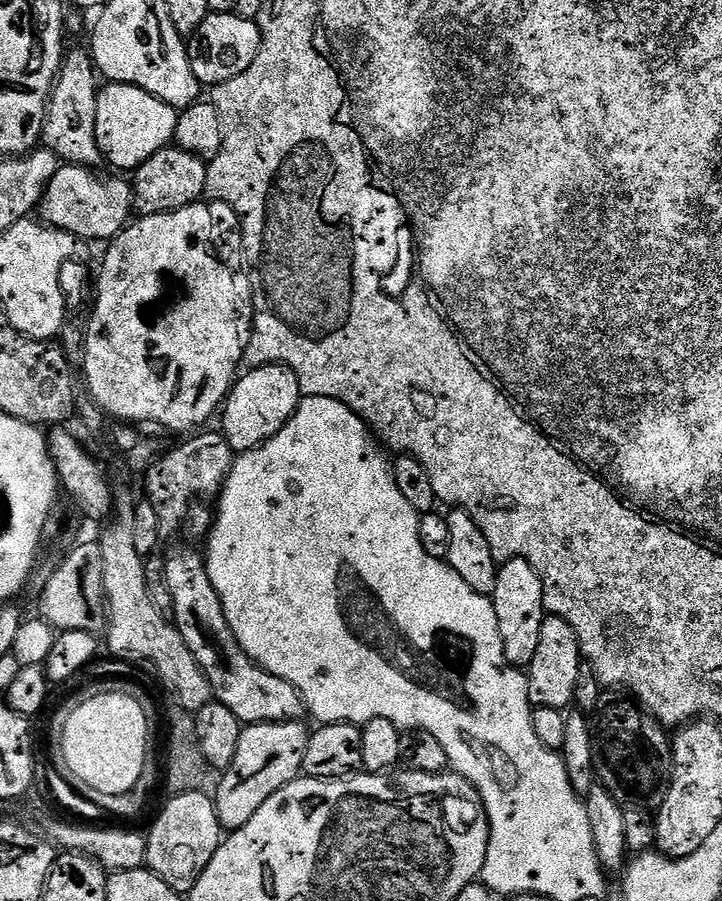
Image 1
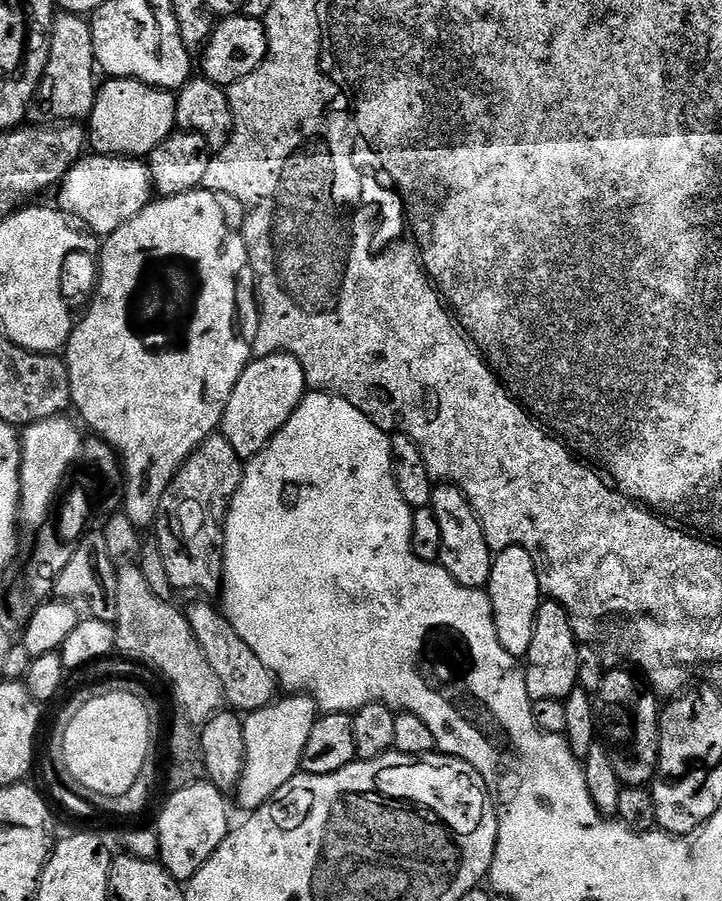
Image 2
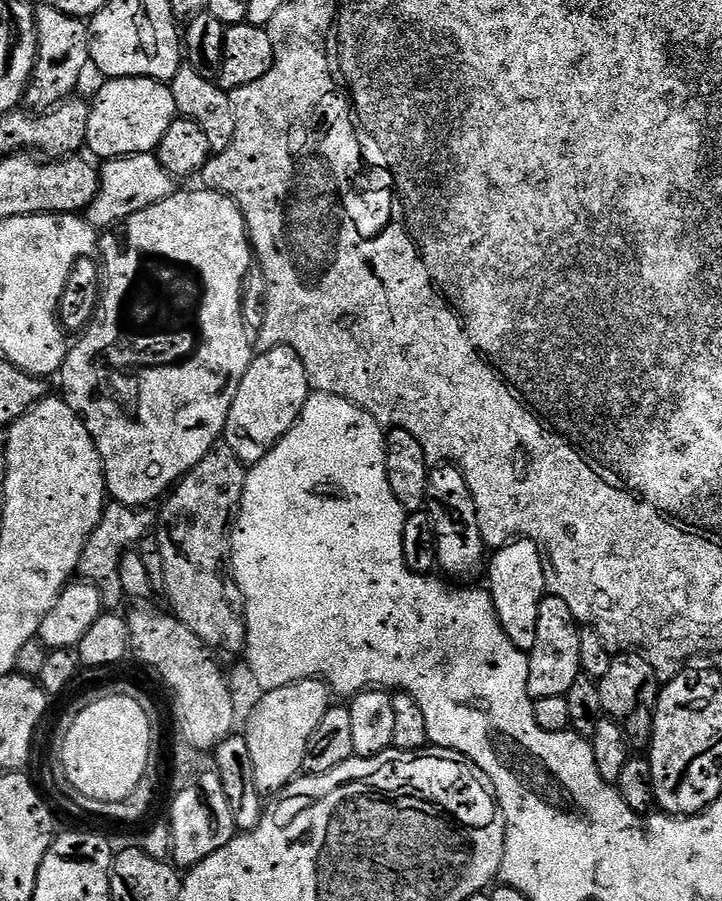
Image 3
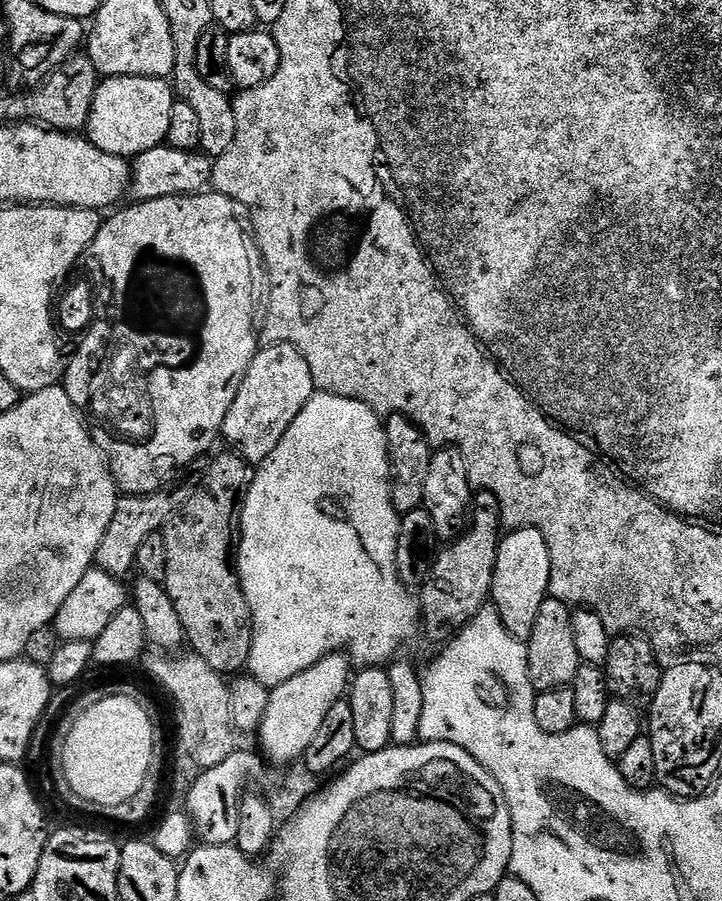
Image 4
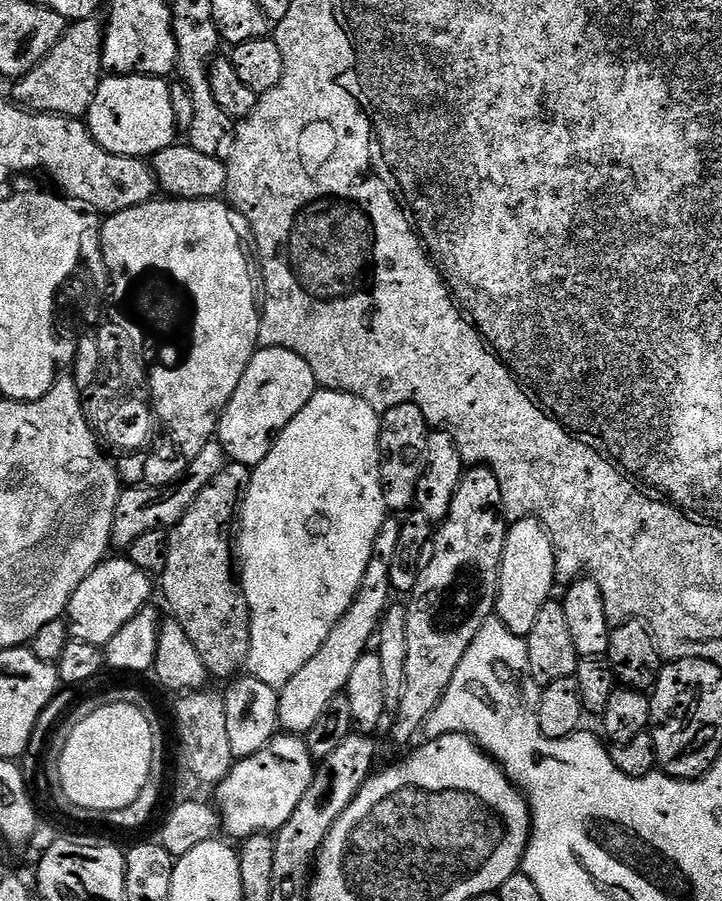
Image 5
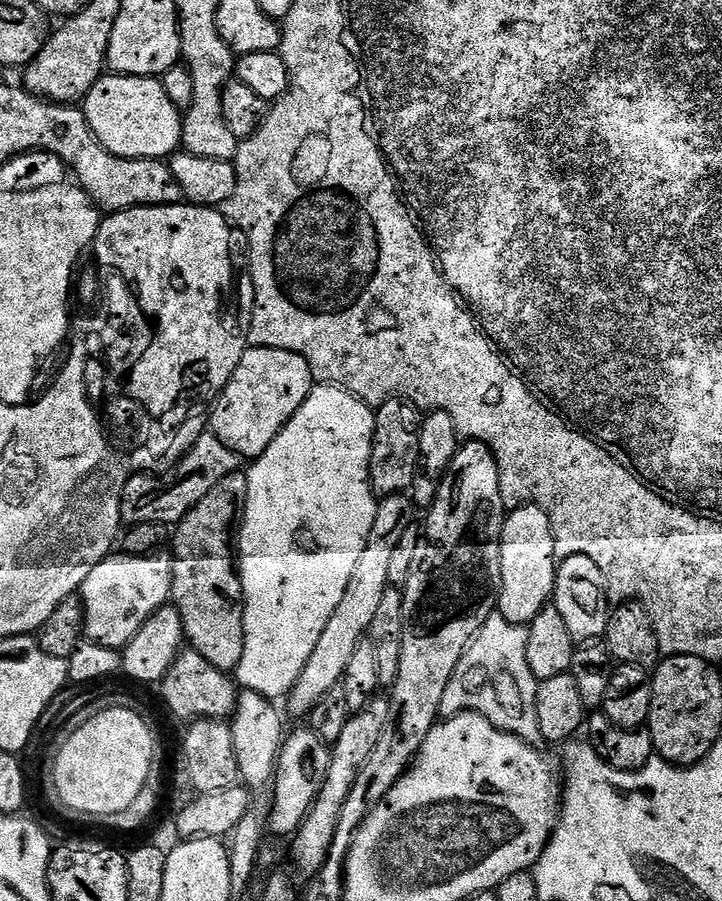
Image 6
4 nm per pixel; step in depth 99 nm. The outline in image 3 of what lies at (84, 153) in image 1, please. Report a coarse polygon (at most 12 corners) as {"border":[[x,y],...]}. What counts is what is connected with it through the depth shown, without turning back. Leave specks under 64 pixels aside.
{"border":[[41,7],[23,103],[40,114],[75,93],[88,24]]}

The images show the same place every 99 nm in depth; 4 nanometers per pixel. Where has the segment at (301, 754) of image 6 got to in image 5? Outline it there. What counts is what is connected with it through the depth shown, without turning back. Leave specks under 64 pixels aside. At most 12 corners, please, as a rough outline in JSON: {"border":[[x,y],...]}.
{"border":[[277,734],[215,785],[223,831],[275,834],[318,764]]}

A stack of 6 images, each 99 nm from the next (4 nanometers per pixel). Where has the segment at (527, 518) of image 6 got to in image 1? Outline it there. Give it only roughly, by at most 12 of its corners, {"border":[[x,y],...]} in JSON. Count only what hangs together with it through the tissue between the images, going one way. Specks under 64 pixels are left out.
{"border":[[505,560],[491,602],[502,650],[527,669],[546,615],[525,560]]}

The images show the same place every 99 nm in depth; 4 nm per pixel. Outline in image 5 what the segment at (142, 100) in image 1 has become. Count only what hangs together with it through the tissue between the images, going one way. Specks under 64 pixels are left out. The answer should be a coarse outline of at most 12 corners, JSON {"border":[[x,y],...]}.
{"border":[[105,75],[86,123],[110,154],[178,140],[170,84]]}

